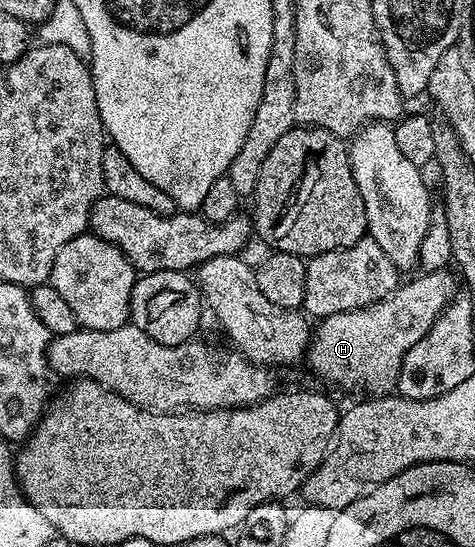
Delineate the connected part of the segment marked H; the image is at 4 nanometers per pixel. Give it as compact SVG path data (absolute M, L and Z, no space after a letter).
M448 269L421 272L420 277L413 281L405 280L391 297L364 309L351 309L323 318L311 334L306 362L322 380L332 385L345 385L348 389L360 389L364 385L368 392L365 394L391 394L395 390L406 351L410 351L410 347L414 347L414 343L430 331L436 317L457 292L457 278L452 278L450 274Z

